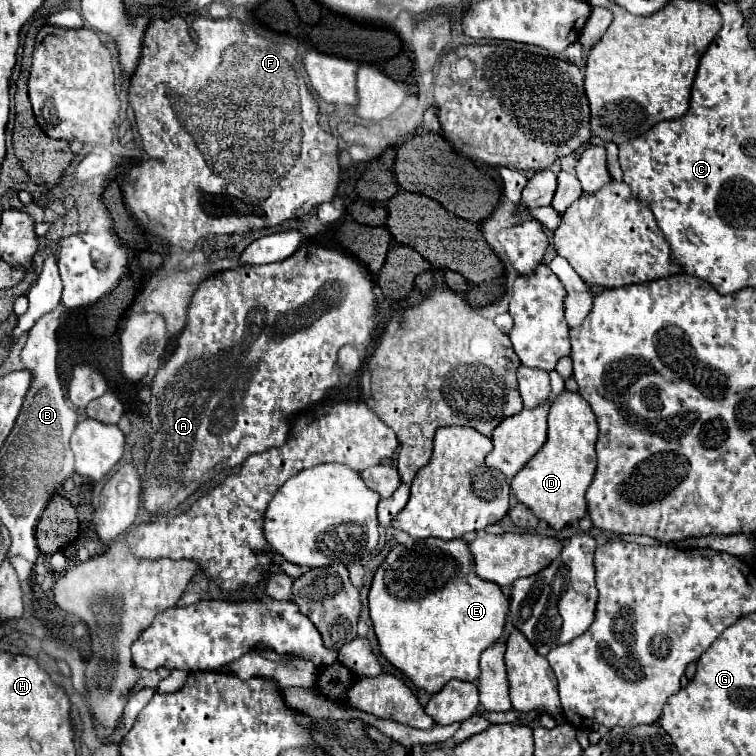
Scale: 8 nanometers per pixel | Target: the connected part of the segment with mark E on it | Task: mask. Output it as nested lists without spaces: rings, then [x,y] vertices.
[[[430,537],[426,541],[416,541],[412,547],[396,545],[376,569],[368,593],[368,605],[384,659],[408,677],[416,689],[430,695],[438,693],[438,689],[442,689],[450,679],[478,679],[480,653],[502,635],[508,615],[508,597],[502,589],[498,589],[498,585],[490,585],[490,581],[478,581],[478,577],[470,573],[470,549],[462,539],[444,541]]]

